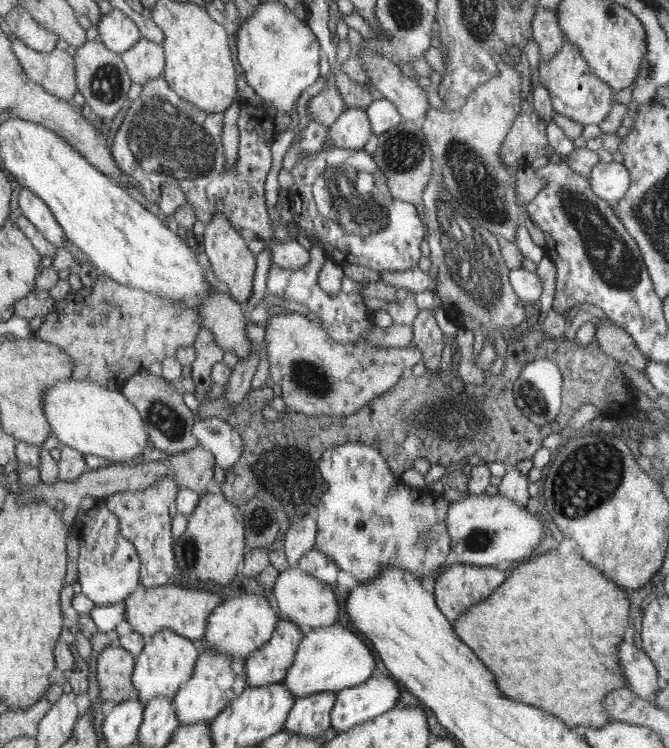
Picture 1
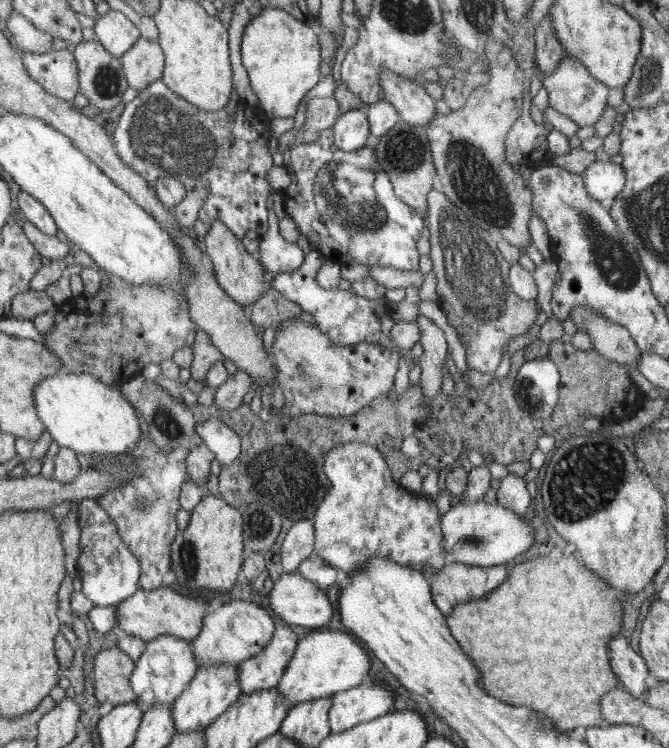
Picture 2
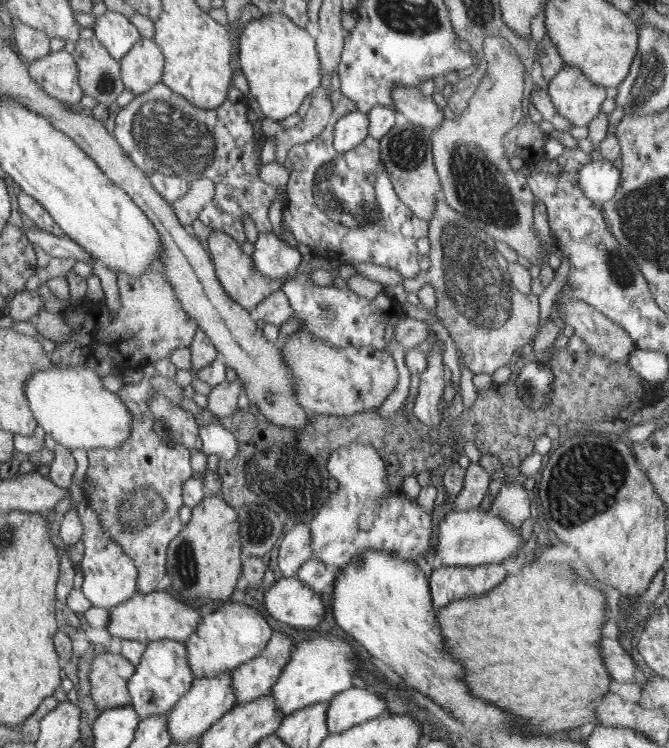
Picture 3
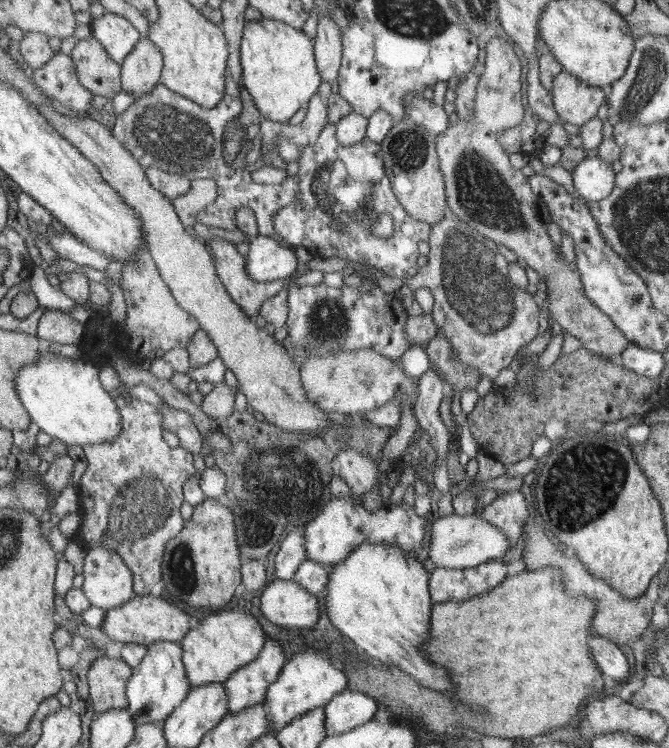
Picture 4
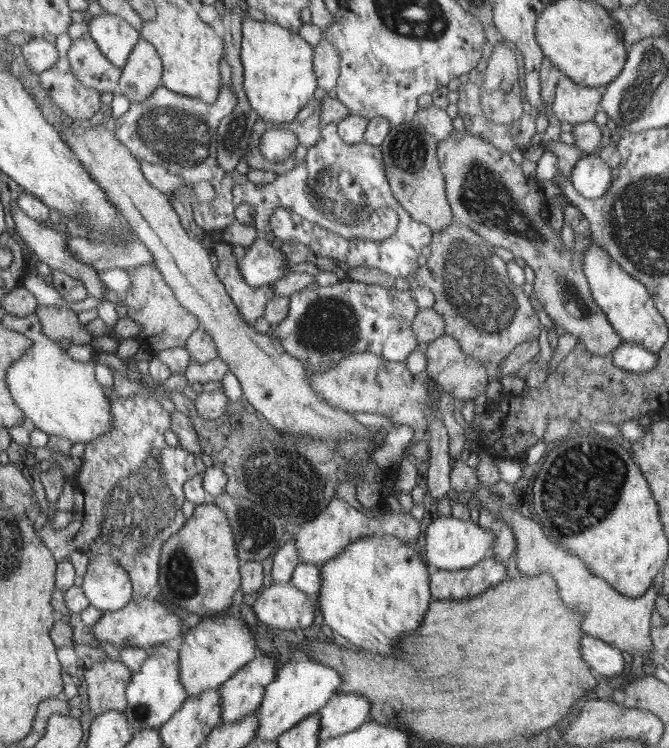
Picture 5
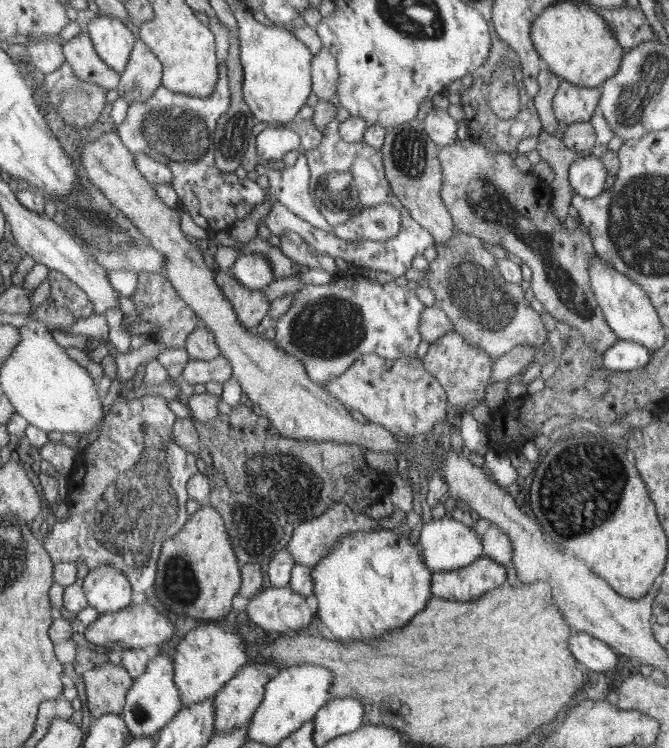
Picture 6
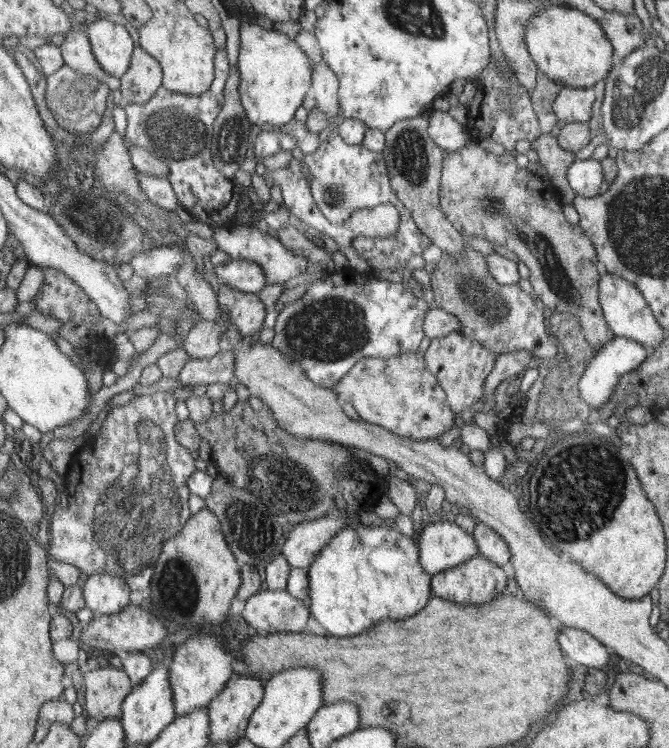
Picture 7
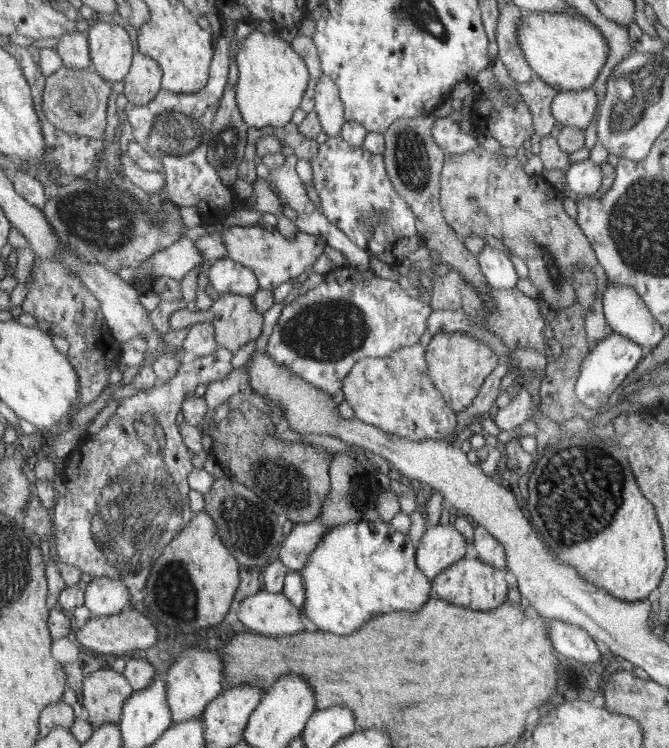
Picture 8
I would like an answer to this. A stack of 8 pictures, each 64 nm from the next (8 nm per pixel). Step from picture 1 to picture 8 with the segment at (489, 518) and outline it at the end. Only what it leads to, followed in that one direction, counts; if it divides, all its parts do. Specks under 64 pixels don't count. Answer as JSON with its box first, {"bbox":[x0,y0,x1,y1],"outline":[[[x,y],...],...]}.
{"bbox":[417,524,469,578],"outline":[[[452,524],[427,528],[418,544],[417,561],[426,578],[439,577],[449,566],[469,557],[469,543]]]}

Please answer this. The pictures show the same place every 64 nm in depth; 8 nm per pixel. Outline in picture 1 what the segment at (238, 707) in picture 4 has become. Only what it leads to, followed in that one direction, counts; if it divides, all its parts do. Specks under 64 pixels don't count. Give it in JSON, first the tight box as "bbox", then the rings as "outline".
{"bbox":[246,617,304,686],"outline":[[[282,617],[267,644],[246,658],[248,686],[276,685],[284,681],[304,635],[302,627]]]}

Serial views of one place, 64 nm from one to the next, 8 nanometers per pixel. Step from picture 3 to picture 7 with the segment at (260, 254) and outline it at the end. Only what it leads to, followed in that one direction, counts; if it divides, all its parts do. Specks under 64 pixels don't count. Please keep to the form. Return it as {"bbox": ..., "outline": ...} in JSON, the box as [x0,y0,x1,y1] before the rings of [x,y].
{"bbox":[215,259,267,294],"outline":[[[246,259],[226,261],[224,265],[215,267],[215,274],[219,284],[247,293],[258,294],[267,284],[262,267]]]}

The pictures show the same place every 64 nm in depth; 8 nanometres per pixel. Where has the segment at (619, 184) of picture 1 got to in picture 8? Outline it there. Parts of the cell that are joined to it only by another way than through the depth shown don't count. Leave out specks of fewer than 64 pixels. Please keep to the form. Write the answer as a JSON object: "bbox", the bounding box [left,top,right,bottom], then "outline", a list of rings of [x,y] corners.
{"bbox":[566,159,603,198],"outline":[[[590,159],[571,164],[567,171],[566,186],[576,192],[576,197],[589,198],[601,189],[603,176],[601,166]]]}

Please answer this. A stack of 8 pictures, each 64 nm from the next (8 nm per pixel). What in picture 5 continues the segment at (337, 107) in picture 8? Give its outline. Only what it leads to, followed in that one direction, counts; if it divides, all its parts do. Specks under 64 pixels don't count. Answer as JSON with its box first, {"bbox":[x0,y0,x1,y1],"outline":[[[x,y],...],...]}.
{"bbox":[314,38,340,94],"outline":[[[322,38],[314,54],[314,71],[318,80],[318,88],[327,94],[336,86],[339,80],[340,56],[334,44]]]}

